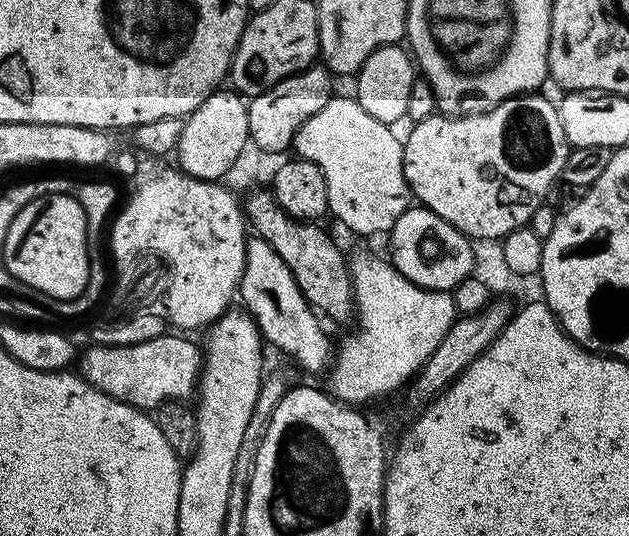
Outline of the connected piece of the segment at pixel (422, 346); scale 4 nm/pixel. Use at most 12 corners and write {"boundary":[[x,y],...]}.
{"boundary":[[390,261],[349,264],[358,328],[337,344],[329,394],[401,392],[444,339],[449,291]]}

